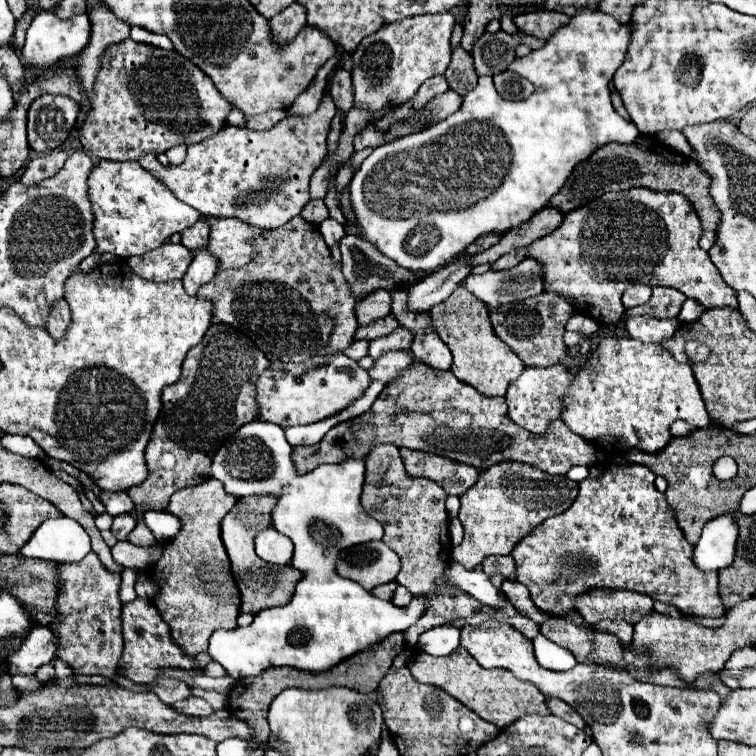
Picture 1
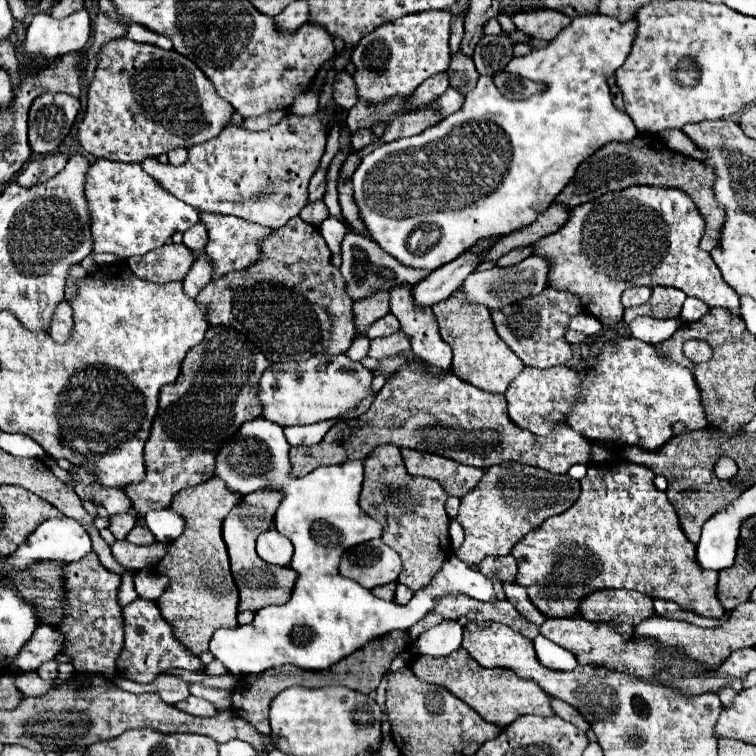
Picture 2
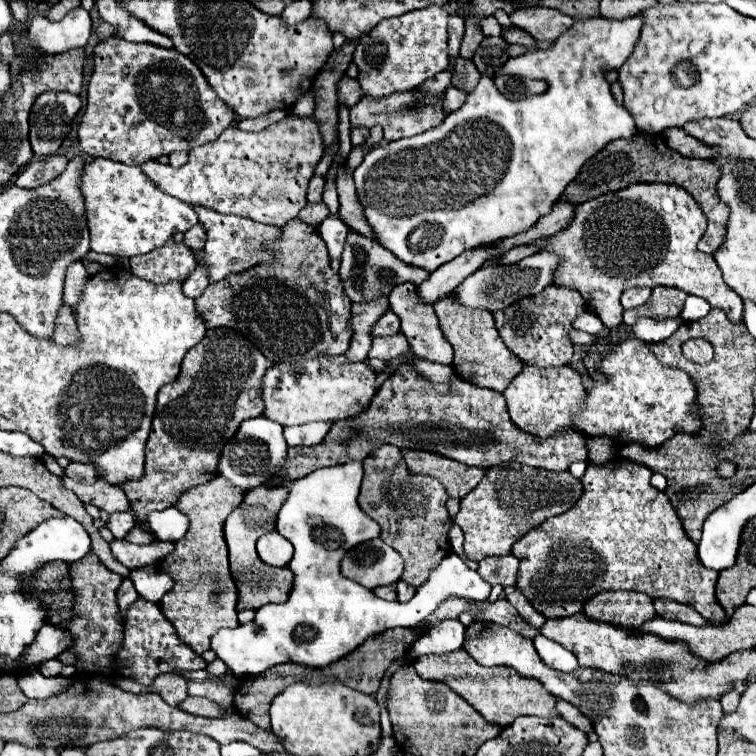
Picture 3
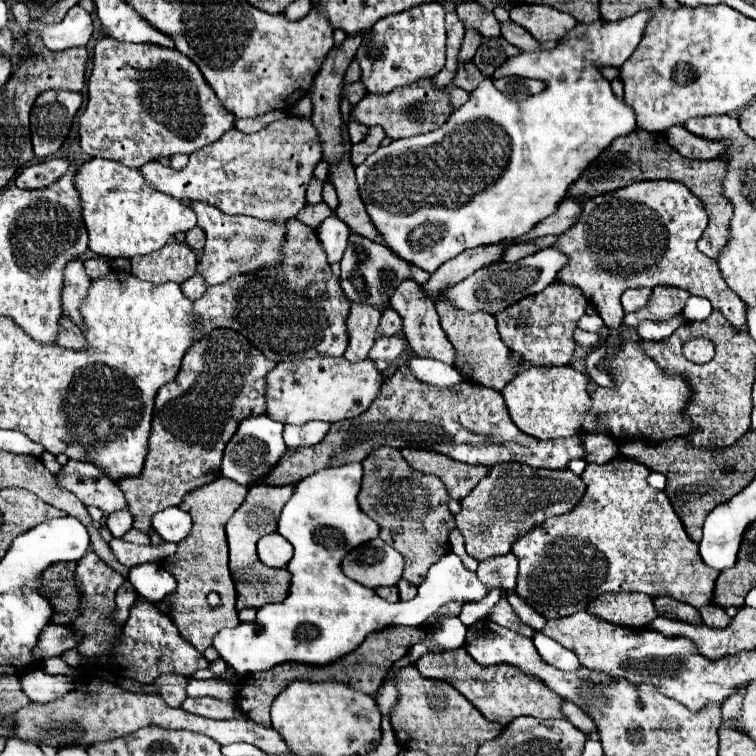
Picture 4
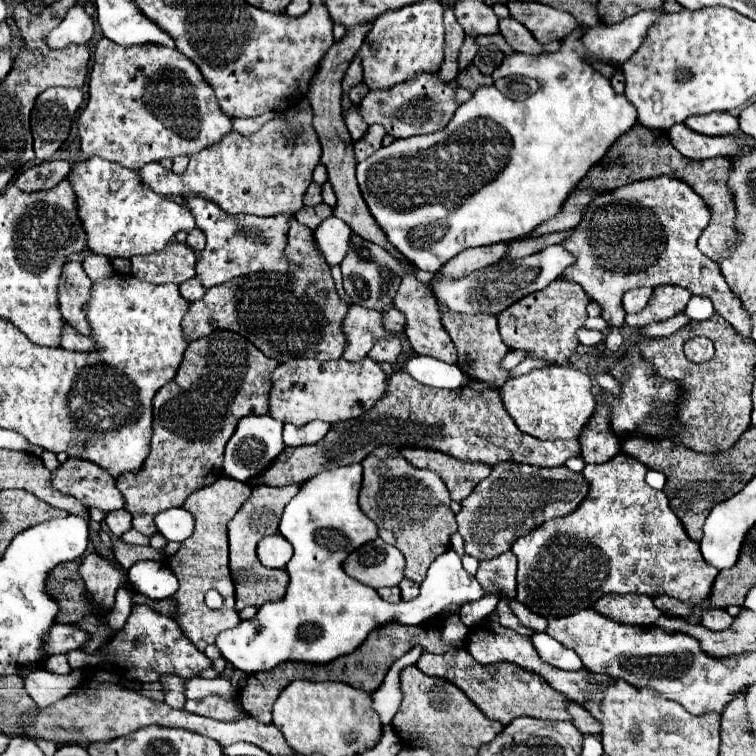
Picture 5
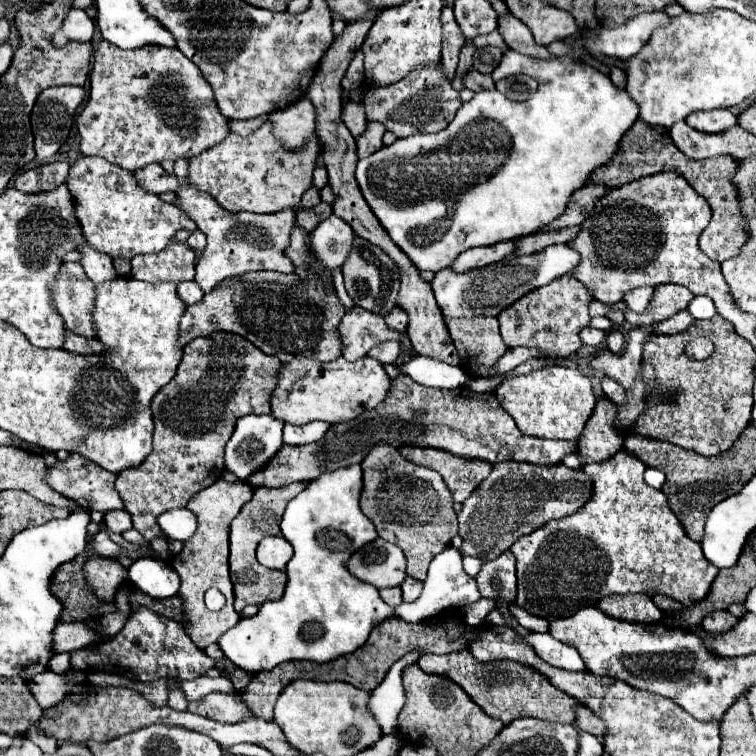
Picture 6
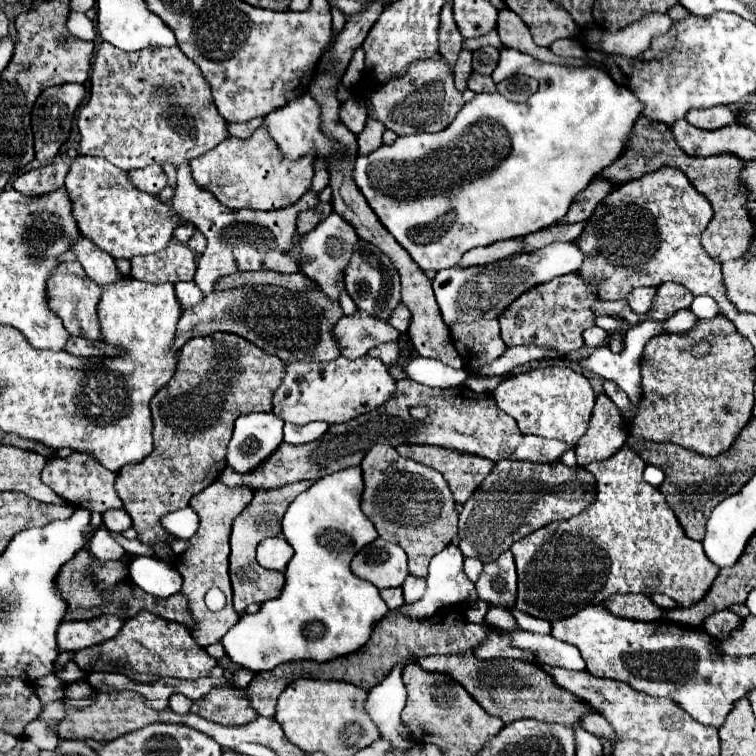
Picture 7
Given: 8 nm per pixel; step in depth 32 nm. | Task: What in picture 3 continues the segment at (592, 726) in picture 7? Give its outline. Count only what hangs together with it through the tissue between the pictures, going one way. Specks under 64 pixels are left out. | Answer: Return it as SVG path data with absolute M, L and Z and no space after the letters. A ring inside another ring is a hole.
M558 700L558 702L556 702L556 710L558 710L558 714L560 714L566 722L574 724L574 726L580 728L582 732L590 732L590 730L592 730L592 724L586 720L586 716L584 716L578 708L574 708L572 704L568 704L568 702L564 702L564 700Z

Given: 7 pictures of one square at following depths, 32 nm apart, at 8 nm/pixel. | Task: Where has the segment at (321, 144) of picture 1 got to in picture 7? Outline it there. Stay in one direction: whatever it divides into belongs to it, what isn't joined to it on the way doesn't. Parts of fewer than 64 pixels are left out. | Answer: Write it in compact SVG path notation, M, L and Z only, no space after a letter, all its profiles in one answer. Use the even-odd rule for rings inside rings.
M262 126L248 140L228 136L222 144L208 150L206 154L190 162L192 178L202 190L212 190L214 198L230 210L278 210L290 204L296 204L314 176L314 156L304 154L298 160L290 160L278 148L278 144L268 134L268 128ZM150 164L146 168L132 170L130 180L136 188L140 188L148 194L160 194L168 186L168 178L164 176L160 164Z

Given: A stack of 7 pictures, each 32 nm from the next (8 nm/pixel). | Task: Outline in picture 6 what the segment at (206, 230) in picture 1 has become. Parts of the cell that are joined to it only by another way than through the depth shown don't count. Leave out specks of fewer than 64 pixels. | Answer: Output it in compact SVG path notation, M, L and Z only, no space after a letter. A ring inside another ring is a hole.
M196 228L196 230L192 230L192 234L190 234L190 238L188 238L186 244L188 244L192 250L202 252L202 250L206 248L206 236Z

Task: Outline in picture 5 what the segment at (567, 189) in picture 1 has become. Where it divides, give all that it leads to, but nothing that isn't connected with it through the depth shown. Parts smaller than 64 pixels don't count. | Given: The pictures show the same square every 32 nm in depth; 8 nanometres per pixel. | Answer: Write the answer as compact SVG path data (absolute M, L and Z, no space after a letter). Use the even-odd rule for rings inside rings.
M636 124L630 132L620 136L608 154L594 164L586 176L580 180L580 184L574 190L592 190L592 192L612 192L620 186L632 184L636 180L646 178L658 178L658 176L672 176L678 180L684 180L706 204L710 210L710 224L706 232L702 232L698 240L698 248L702 254L706 254L712 260L720 260L728 254L728 248L736 242L734 232L734 204L732 196L728 194L726 180L728 180L730 160L728 158L710 158L710 160L688 160L672 144L668 144L668 136L664 132L648 132L648 128Z

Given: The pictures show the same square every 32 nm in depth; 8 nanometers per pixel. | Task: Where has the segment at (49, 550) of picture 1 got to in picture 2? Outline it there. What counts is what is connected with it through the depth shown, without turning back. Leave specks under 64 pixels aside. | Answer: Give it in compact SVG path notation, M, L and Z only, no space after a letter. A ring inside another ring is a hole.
M64 516L64 518L52 518L52 520L42 522L32 532L32 536L28 536L28 542L24 542L12 556L8 556L8 562L14 568L26 568L28 564L38 562L38 560L60 560L60 562L68 564L82 560L88 552L92 552L90 536L86 534L86 530L76 520Z

